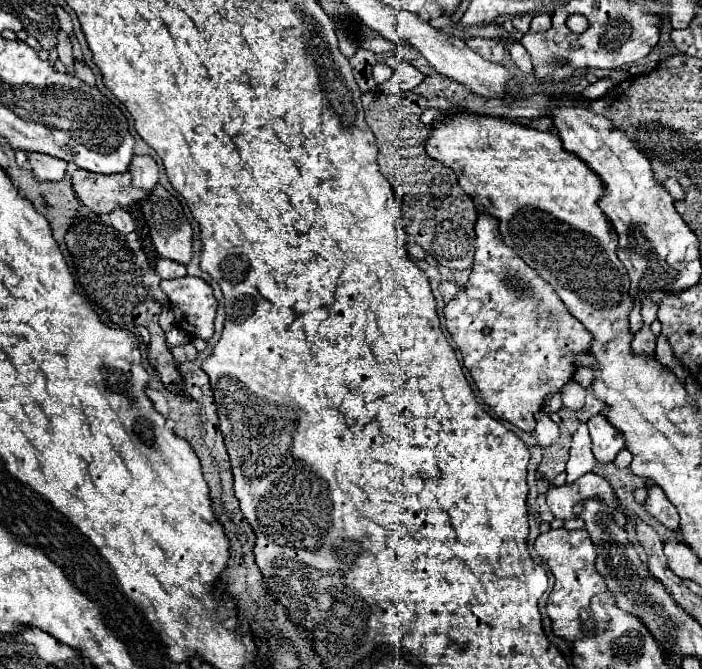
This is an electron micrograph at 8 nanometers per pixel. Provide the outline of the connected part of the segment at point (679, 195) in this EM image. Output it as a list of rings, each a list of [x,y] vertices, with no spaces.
[[[669,178],[663,182],[663,188],[667,188],[667,192],[673,196],[673,200],[683,200],[685,198],[685,190],[679,186],[679,182],[675,178]]]

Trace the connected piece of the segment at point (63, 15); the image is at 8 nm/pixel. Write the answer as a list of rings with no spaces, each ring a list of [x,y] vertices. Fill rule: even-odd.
[[[57,4],[55,6],[55,14],[57,14],[57,20],[59,20],[59,26],[61,26],[61,30],[63,32],[67,32],[67,34],[73,34],[73,24],[71,24],[71,18],[69,18],[69,14]]]

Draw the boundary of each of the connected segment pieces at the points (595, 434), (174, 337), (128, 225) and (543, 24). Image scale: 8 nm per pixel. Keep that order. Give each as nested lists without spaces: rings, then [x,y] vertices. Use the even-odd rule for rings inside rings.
[[[603,414],[589,418],[587,426],[589,426],[591,440],[593,440],[595,458],[601,462],[611,462],[615,454],[625,446],[625,436],[619,434],[619,430],[611,426]]]
[[[174,326],[166,333],[166,342],[170,347],[185,344],[191,340],[191,337],[178,326]]]
[[[115,208],[111,214],[109,214],[109,220],[113,224],[113,228],[121,234],[129,234],[135,230],[135,222],[133,218],[129,216],[129,212],[125,212],[123,208]]]
[[[537,14],[529,26],[531,32],[547,32],[549,28],[551,28],[551,16],[549,14]]]

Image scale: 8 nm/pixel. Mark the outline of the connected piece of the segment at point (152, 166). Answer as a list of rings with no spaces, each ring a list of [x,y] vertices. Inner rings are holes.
[[[133,156],[129,174],[133,176],[135,188],[143,188],[143,190],[151,190],[159,180],[157,162],[151,156]]]

